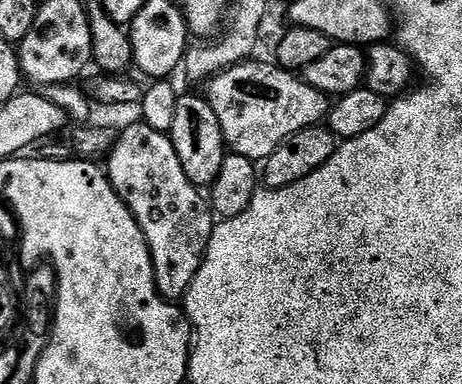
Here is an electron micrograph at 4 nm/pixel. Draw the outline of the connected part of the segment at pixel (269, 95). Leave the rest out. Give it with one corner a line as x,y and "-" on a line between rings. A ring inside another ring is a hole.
254,62
237,63
235,67
229,67
215,75
205,84
204,98
220,121
220,129
226,138
227,148
235,155
265,161
288,137
292,137
292,133
300,133
300,129
319,126
327,118
332,103
324,93
312,89
312,85
308,85
295,72
286,71
273,62
270,62
271,64

